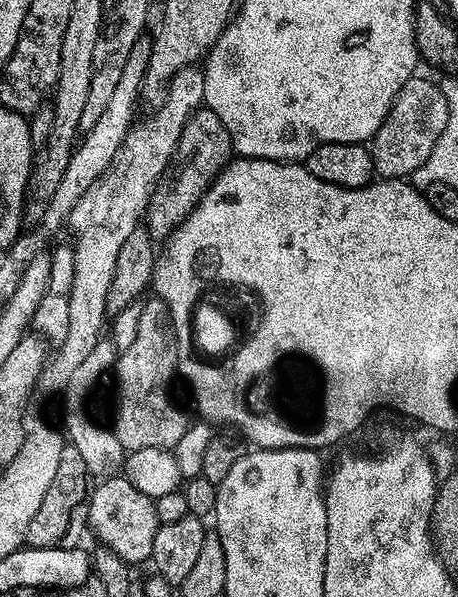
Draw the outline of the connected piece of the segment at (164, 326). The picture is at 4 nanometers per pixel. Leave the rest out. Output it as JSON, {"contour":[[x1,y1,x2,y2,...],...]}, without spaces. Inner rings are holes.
{"contour":[[152,295,148,302,143,302,138,315,138,331,134,343,126,347,119,354,114,378,116,377,116,418,110,421,110,428,116,432,125,451,141,449,142,447,162,447,163,449,175,450,178,439,186,435,190,424,187,417,178,406,172,402,168,394,168,380,172,373,177,372,178,358,176,355,176,333,172,330,173,316,168,311,168,305,162,298]]}

